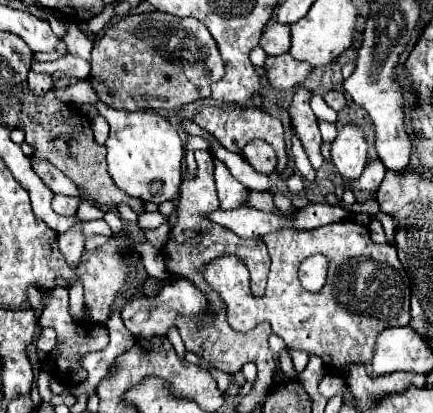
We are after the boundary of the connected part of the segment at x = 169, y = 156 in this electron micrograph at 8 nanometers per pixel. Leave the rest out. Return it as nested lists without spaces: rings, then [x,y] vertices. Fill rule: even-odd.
[[[79,79],[77,85],[71,87],[53,87],[55,95],[63,99],[65,103],[75,103],[77,105],[93,105],[99,115],[103,115],[109,125],[111,133],[105,143],[107,147],[107,171],[115,185],[125,191],[127,195],[139,197],[143,201],[153,201],[153,203],[163,203],[163,201],[175,201],[179,197],[179,185],[181,185],[181,159],[183,159],[183,141],[165,121],[163,117],[155,117],[153,113],[137,111],[137,113],[119,113],[105,105],[93,91],[91,81]]]

